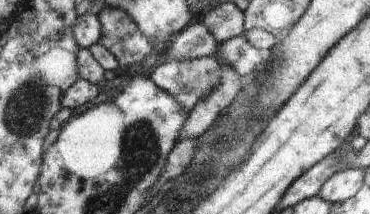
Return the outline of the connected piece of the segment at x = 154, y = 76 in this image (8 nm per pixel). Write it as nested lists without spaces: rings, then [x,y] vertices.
[[[214,56],[181,61],[165,60],[149,76],[152,82],[169,95],[189,114],[199,100],[221,83],[221,64]]]

